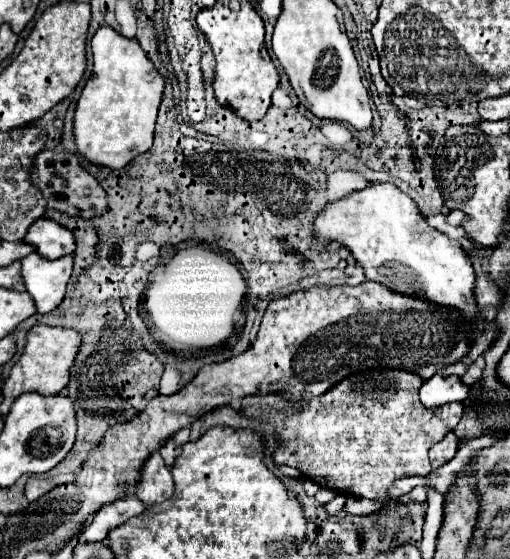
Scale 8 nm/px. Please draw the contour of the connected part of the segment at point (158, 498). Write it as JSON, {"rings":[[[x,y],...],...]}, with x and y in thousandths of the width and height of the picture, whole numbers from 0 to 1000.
{"rings":[[[312,809],[292,816],[292,823],[284,826],[280,844],[276,844],[276,859],[265,873],[265,887],[284,905],[316,902],[331,887],[339,887],[339,855],[335,855],[335,844],[324,834]]]}

